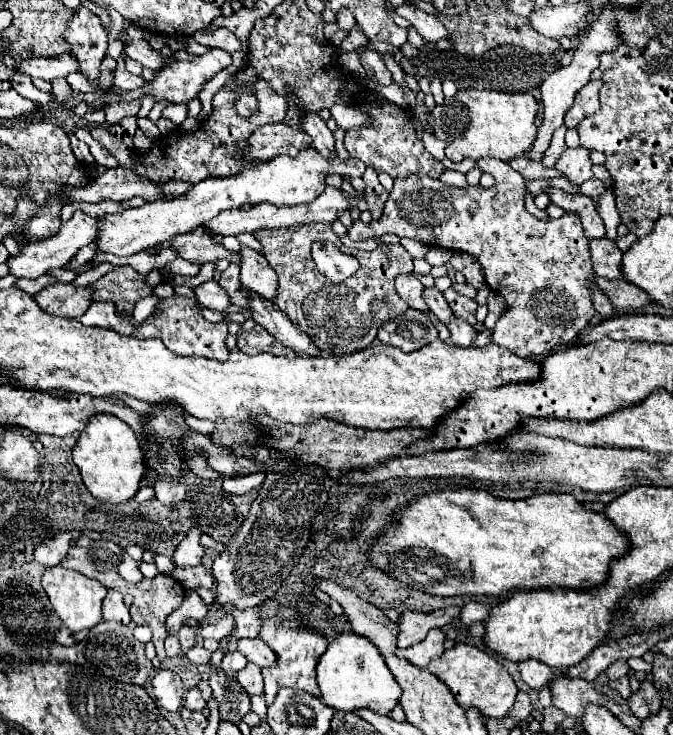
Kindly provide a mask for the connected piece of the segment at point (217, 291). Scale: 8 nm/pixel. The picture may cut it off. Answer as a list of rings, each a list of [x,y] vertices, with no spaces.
[[[207,281],[195,287],[195,295],[197,295],[197,301],[211,311],[227,313],[227,309],[231,307],[231,297],[223,287],[219,287],[217,281]]]

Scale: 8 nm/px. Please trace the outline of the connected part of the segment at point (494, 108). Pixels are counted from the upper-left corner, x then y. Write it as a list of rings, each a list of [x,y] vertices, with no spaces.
[[[457,91],[455,97],[445,99],[443,105],[435,107],[431,113],[435,117],[435,137],[447,143],[445,155],[459,163],[465,157],[481,159],[493,157],[501,161],[511,161],[523,157],[537,137],[535,117],[539,111],[539,101],[529,93],[497,93],[497,91]]]

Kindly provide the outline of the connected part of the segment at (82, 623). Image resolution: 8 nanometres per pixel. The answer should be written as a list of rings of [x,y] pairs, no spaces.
[[[57,565],[57,567],[45,569],[43,589],[49,595],[49,601],[55,609],[55,613],[61,617],[61,621],[65,623],[65,627],[71,633],[91,629],[91,627],[101,623],[101,601],[107,595],[107,589],[97,579],[89,579],[83,573],[77,573],[77,571],[71,571],[71,569]]]

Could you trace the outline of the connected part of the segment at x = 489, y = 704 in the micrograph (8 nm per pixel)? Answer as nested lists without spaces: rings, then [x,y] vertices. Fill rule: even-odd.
[[[455,643],[447,649],[439,659],[429,663],[429,671],[435,673],[455,695],[457,703],[465,709],[477,707],[485,717],[503,717],[511,711],[515,703],[515,695],[519,693],[513,677],[507,669],[487,651],[471,645],[471,643]]]

